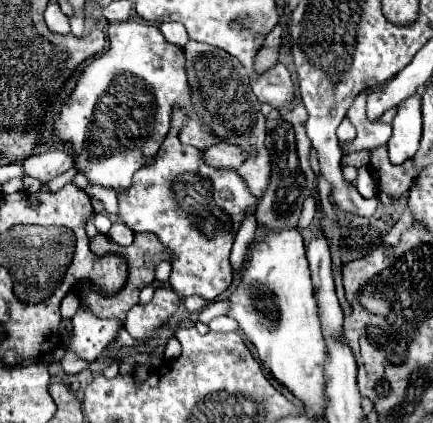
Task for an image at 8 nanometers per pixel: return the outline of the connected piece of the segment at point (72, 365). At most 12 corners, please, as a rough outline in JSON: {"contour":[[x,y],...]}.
{"contour":[[67,351],[61,365],[68,374],[89,367],[73,351]]}

